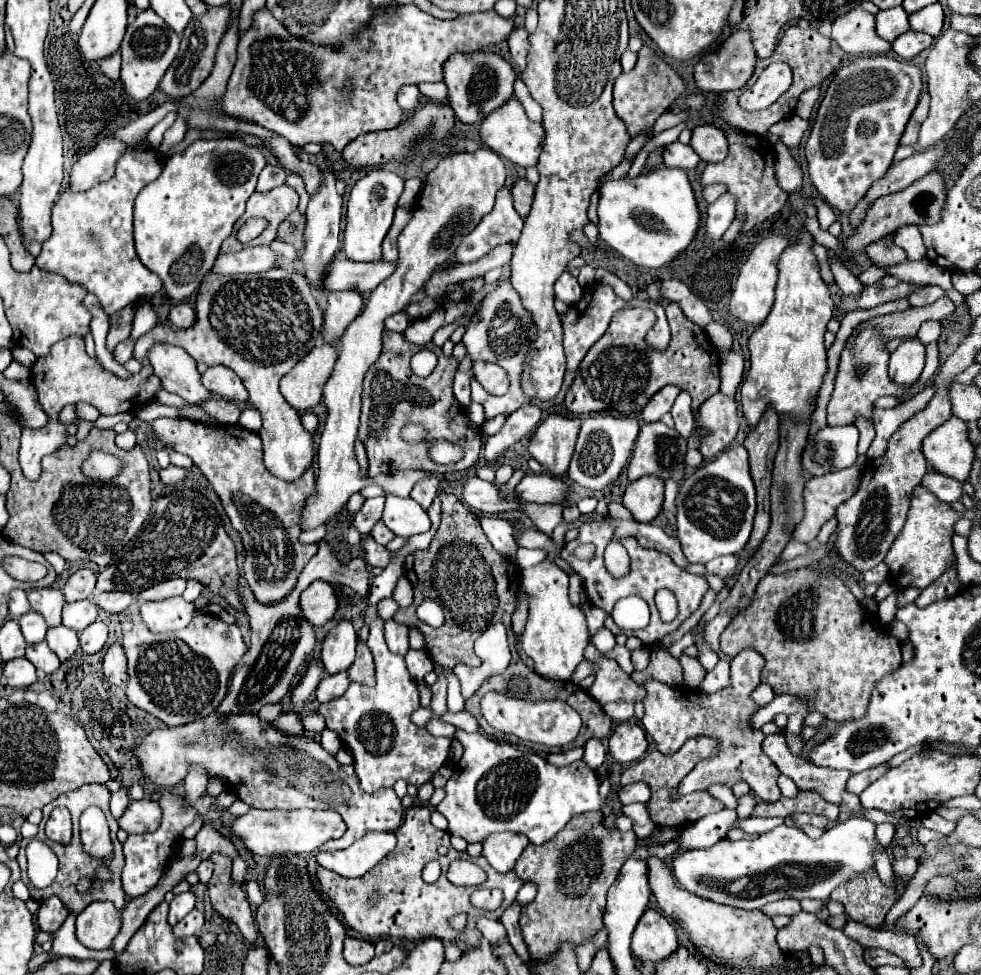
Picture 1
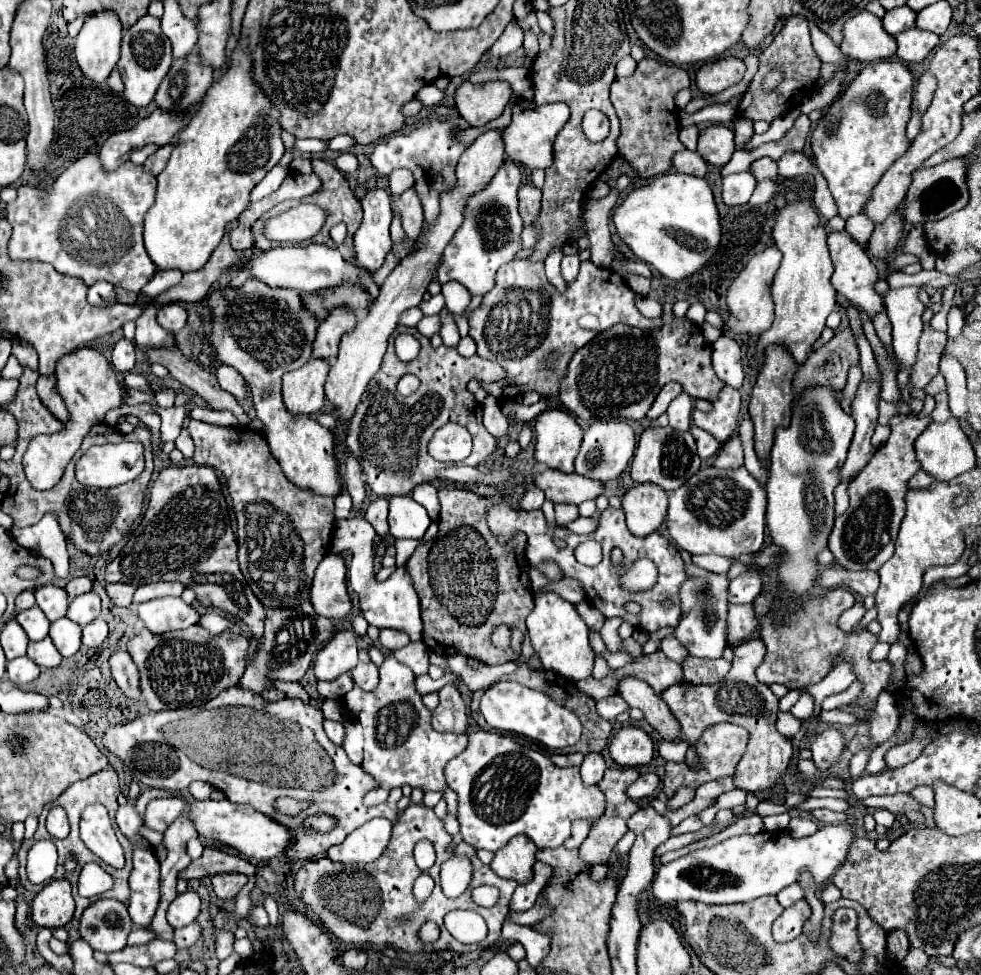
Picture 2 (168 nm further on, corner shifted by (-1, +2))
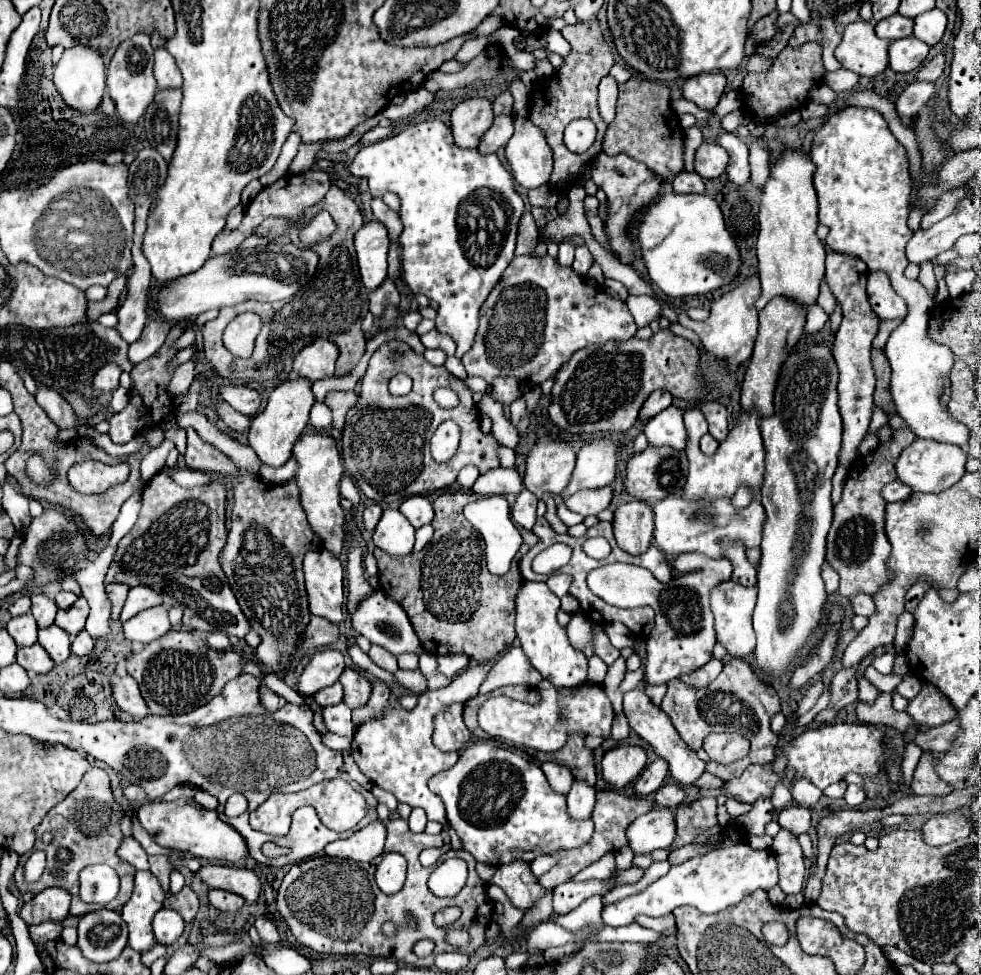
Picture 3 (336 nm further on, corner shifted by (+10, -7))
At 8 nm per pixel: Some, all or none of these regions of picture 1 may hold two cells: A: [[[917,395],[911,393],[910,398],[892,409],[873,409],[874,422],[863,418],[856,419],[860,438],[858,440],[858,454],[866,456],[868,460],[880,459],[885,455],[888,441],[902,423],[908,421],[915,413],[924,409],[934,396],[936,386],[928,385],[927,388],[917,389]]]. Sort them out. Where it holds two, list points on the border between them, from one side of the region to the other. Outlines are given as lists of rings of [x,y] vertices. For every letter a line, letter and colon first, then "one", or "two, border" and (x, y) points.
A: two, border (874, 422), (875, 433), (868, 446), (866, 455)

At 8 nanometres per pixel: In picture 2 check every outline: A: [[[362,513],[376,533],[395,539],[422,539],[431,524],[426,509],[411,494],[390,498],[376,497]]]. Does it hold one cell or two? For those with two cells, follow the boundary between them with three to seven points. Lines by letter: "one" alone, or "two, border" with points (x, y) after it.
A: two, border (389, 498), (386, 519), (389, 535)

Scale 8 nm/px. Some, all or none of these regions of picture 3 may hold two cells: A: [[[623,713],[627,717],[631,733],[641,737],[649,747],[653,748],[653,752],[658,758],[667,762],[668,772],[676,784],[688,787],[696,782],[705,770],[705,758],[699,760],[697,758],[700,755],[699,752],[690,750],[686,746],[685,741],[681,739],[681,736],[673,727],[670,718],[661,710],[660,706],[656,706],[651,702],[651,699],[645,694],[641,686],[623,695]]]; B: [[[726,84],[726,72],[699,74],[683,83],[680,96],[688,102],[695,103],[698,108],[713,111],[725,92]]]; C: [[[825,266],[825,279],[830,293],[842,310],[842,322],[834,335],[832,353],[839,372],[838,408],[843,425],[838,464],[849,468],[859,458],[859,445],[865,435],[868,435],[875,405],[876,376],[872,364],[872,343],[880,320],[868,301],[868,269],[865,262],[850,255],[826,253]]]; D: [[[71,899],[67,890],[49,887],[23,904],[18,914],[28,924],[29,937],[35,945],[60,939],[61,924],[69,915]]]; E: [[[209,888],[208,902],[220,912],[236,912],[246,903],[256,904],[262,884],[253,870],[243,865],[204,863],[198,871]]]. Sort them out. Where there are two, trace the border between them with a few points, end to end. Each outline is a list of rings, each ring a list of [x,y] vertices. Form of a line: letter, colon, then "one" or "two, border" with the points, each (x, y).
A: one
B: one
C: one
D: two, border (61, 922), (47, 920), (28, 925)
E: two, border (211, 889), (221, 888), (228, 892), (237, 893), (246, 902)

